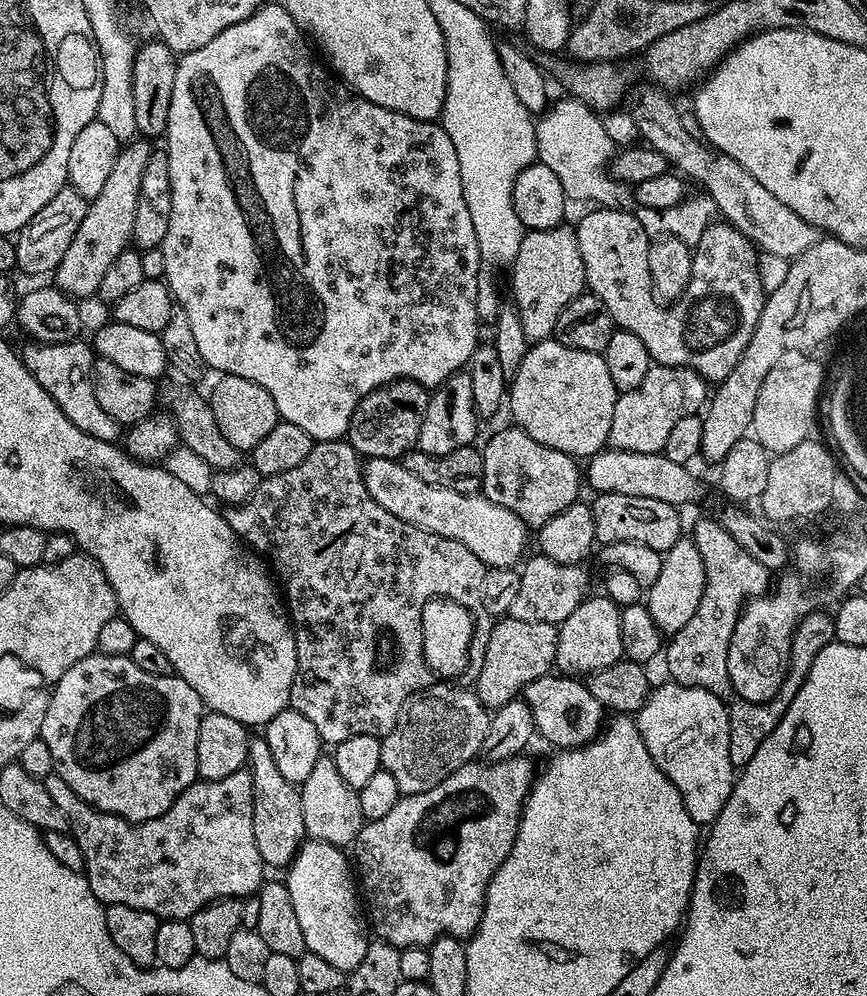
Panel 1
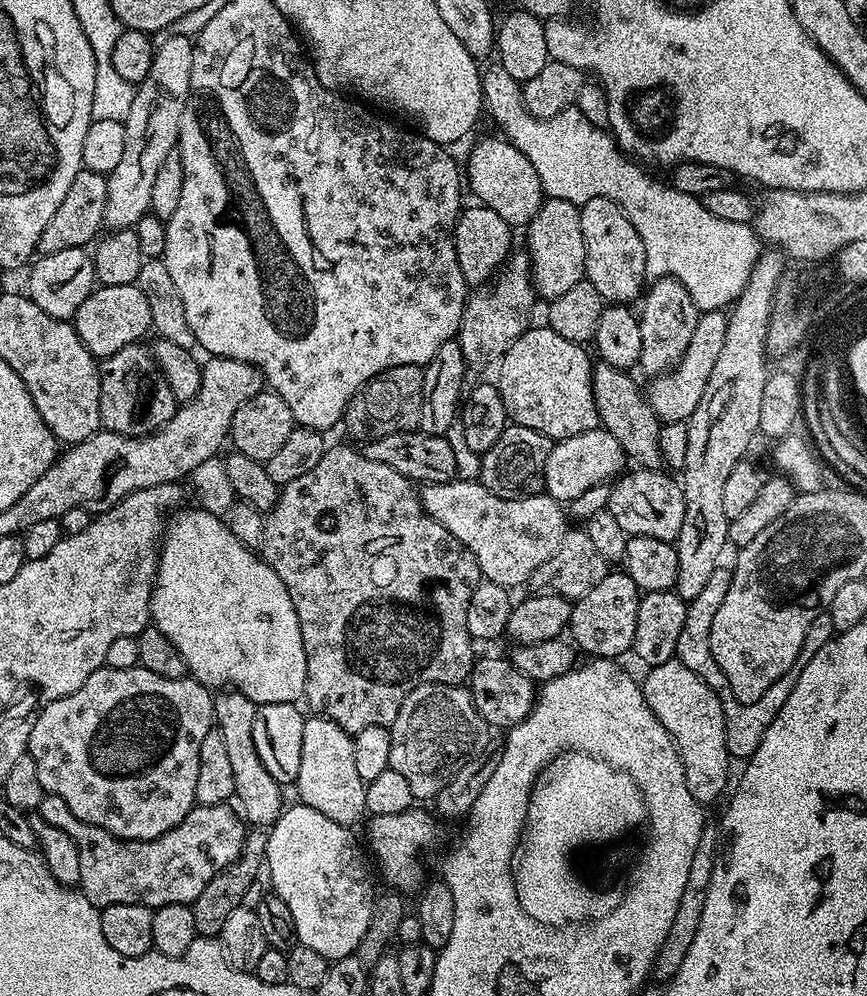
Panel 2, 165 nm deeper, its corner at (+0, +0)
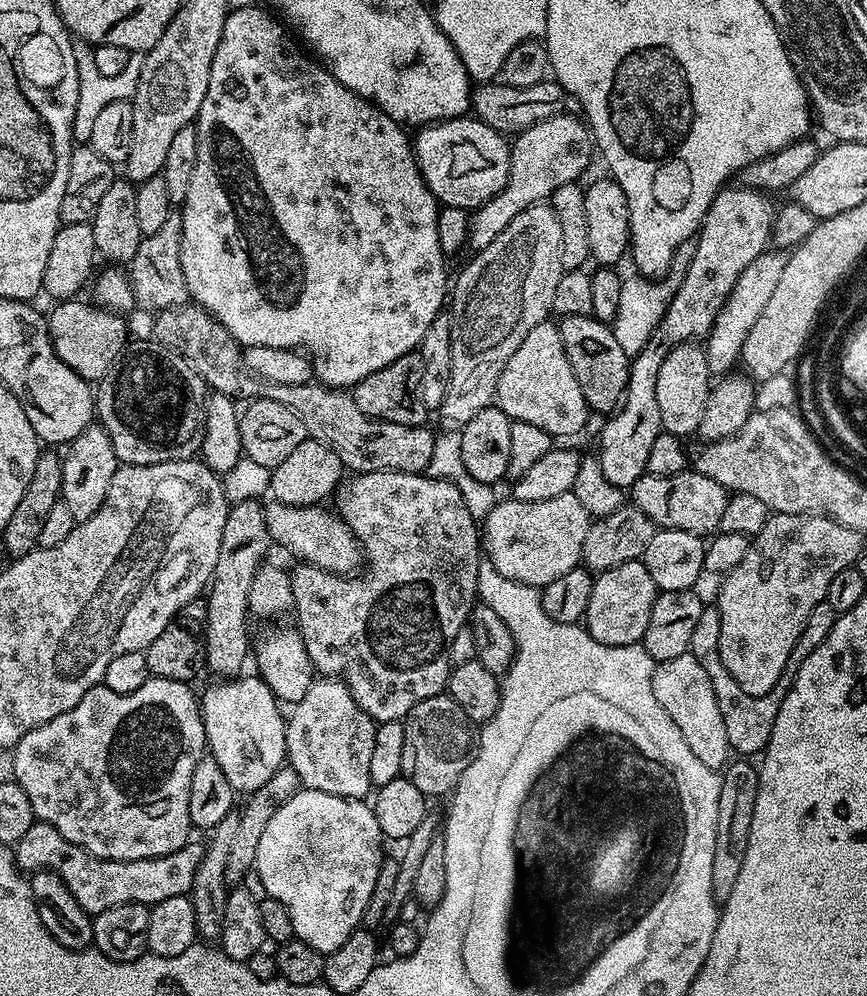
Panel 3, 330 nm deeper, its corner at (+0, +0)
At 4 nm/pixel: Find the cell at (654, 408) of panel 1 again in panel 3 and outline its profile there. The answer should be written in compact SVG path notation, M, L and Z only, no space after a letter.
M766 250L742 274L738 274L738 282L734 282L734 290L726 298L726 302L720 307L720 313L716 315L716 321L712 331L706 337L706 355L708 357L708 369L714 374L728 374L737 367L740 361L740 351L746 342L746 334L750 334L750 326L758 322L762 309L766 302L774 295L778 287L778 278L782 278L785 257L776 250Z

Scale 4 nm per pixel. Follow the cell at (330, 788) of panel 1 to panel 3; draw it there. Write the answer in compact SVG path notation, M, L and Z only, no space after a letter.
M339 678L313 679L306 698L291 709L286 720L287 763L298 774L301 785L310 790L322 790L322 794L334 794L347 800L364 800L373 791L370 778L370 758L374 755L374 738L377 721L372 720L358 706L352 691Z

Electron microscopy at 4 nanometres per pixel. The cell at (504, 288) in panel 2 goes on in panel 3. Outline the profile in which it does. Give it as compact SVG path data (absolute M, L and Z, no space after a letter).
M541 202L522 210L522 214L518 214L518 218L514 218L510 222L510 226L506 226L506 230L502 230L502 234L498 234L498 238L494 238L494 242L490 242L490 246L479 249L475 255L476 257L461 270L460 277L457 280L455 277L454 287L450 292L452 373L446 390L446 398L440 404L438 412L439 415L444 415L450 423L456 424L455 426L463 426L466 422L470 422L470 418L474 418L474 414L478 414L478 410L489 407L495 401L498 378L502 374L506 362L510 362L510 354L514 354L514 350L518 350L518 346L522 346L522 338L526 338L526 334L530 334L530 330L534 330L536 324L541 324L542 321L549 319L552 312L552 303L554 302L554 290L558 286L562 273L565 271L562 266L562 226L558 226L558 218L554 214L551 203Z

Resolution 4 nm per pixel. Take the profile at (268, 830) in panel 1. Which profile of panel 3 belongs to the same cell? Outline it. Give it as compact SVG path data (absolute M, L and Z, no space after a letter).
M259 499L238 501L228 509L226 526L222 530L222 546L218 546L218 562L214 566L214 574L210 581L210 587L206 592L208 606L208 624L204 627L204 654L206 668L216 678L236 678L245 671L244 663L250 660L250 636L248 640L248 599L250 590L254 586L254 574L259 570L264 556L270 549L268 531L266 530L266 518L264 517L264 504Z

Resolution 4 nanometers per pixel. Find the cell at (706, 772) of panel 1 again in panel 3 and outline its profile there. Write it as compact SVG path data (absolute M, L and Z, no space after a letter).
M691 651L682 653L678 658L659 661L652 671L652 689L658 706L674 718L674 726L682 730L686 746L698 759L711 768L720 770L729 763L730 749L726 738L726 722L722 722L722 710L718 710L718 698L714 698L714 686L706 678L706 670L698 663Z

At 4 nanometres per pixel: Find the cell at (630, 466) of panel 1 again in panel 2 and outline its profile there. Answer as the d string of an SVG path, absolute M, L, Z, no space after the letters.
M597 426L594 430L572 435L553 443L544 471L545 493L560 503L570 504L591 486L609 483L623 473L626 468L624 462L626 455L622 446L607 429Z

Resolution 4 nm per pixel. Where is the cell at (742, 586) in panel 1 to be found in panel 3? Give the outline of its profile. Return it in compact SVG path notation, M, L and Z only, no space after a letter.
M826 602L814 606L810 618L806 622L803 640L794 642L794 650L786 662L786 670L782 670L782 678L770 690L770 694L765 696L751 696L730 678L730 670L722 666L720 657L720 647L718 638L720 637L720 612L714 606L705 606L702 610L702 618L698 618L698 627L694 630L694 638L690 638L690 651L694 658L698 658L698 663L702 665L702 670L706 670L706 678L710 678L710 686L714 686L714 698L718 698L718 710L722 710L722 722L726 722L726 738L728 739L729 749L737 757L752 758L752 755L763 753L768 746L768 739L774 730L774 718L778 718L778 710L790 690L794 686L794 678L798 678L798 670L802 670L802 662L822 646L826 634L834 626L837 612Z

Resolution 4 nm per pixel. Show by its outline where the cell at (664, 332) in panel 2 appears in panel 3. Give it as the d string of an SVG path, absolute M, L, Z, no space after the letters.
M685 342L668 349L658 370L656 397L661 429L681 438L699 433L702 414L706 410L708 393L714 384L714 373L708 369L705 349L696 342Z

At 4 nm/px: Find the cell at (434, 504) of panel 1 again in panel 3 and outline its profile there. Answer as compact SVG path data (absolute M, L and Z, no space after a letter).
M571 491L548 501L507 498L494 505L482 520L482 552L502 578L540 590L581 563L589 527L586 506Z

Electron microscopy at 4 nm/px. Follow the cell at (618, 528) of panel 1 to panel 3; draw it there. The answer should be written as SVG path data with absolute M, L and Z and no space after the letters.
M686 470L673 476L642 475L630 489L631 503L646 518L650 518L660 528L686 530L695 536L711 537L719 529L722 510L728 505L729 491L723 484L706 478L695 470Z

